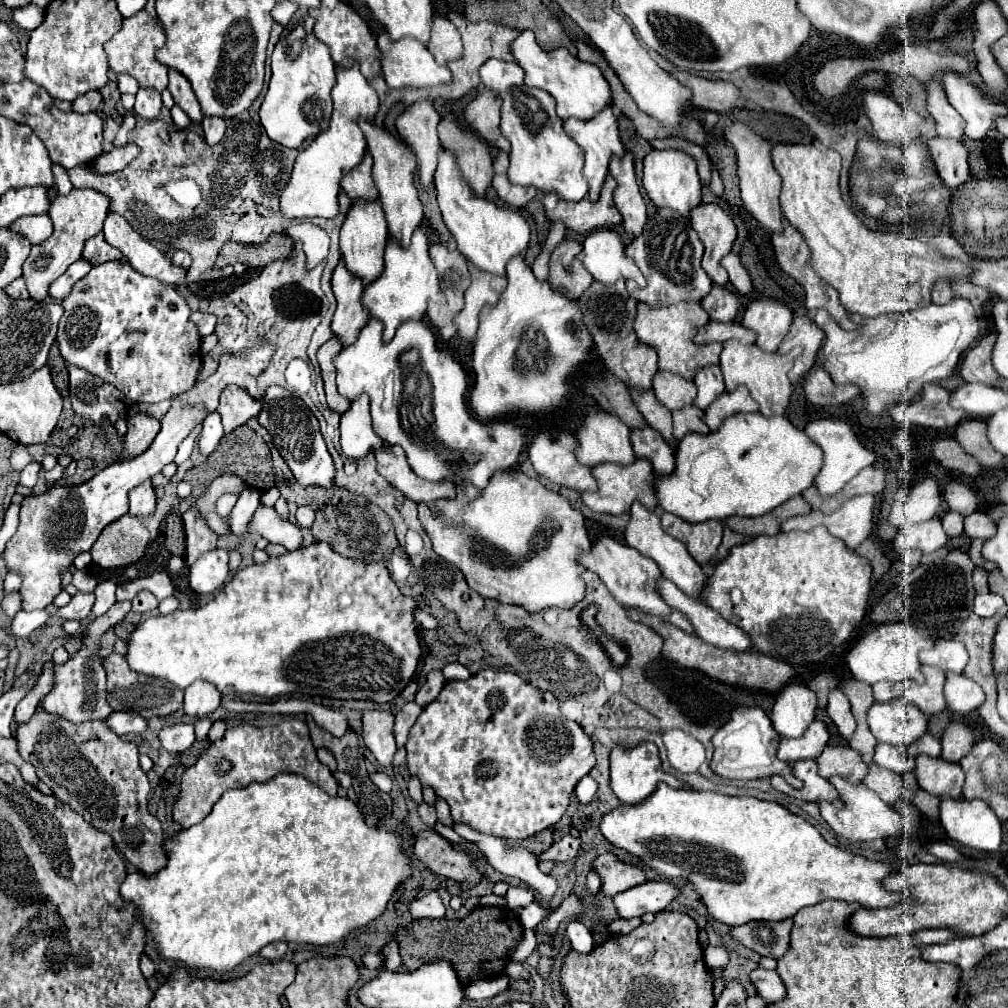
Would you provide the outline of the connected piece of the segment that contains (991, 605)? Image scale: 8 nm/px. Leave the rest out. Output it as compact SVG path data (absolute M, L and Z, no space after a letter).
M980 593L974 599L974 613L980 617L992 617L1004 605L1004 599L996 593Z

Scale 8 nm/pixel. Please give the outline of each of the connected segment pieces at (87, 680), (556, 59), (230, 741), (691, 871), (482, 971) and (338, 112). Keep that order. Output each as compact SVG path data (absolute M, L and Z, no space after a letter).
M130 601L114 603L110 607L110 611L106 611L102 617L96 617L92 623L88 623L88 629L86 629L88 639L84 641L82 649L66 665L56 665L56 669L54 669L56 685L54 685L52 693L48 693L40 701L40 707L44 707L50 713L58 713L72 723L106 719L112 713L110 705L106 703L106 673L102 671L102 657L98 657L96 649L98 649L98 637L104 631L112 629L116 623L120 623L128 611L130 611Z
M524 31L514 43L514 57L518 65L526 71L526 85L536 87L542 91L548 91L556 99L556 113L562 121L574 117L574 119L590 119L598 115L602 109L612 105L612 93L608 81L602 77L600 69L592 63L584 63L578 57L570 55L568 49L560 47L556 51L544 51L538 47L534 33Z
M302 719L282 721L272 727L254 727L254 725L238 725L226 729L224 737L212 743L196 761L196 765L188 767L182 775L182 791L174 807L174 821L178 821L184 829L196 825L204 819L210 807L222 797L222 793L230 787L246 787L250 783L266 783L274 779L278 773L296 773L306 777L310 783L324 789L328 795L338 793L338 783L316 757L316 749L310 741L308 727Z
M658 783L654 795L638 805L620 805L600 817L598 831L618 849L638 857L644 867L662 879L686 879L698 893L706 911L724 925L742 925L748 921L782 921L794 917L800 909L818 905L826 899L858 903L864 909L886 907L902 901L880 887L880 881L892 873L888 863L866 861L860 855L842 851L824 841L816 827L790 813L778 803L754 797L730 797L712 791L672 789Z
M476 907L460 921L450 919L420 919L406 927L398 927L396 943L400 947L402 965L408 971L434 959L450 959L456 965L458 977L468 987L476 979L494 979L508 965L508 953L518 945L522 925L510 909L504 907Z
M338 67L336 73L338 81L332 89L334 115L330 127L326 133L318 135L318 139L314 139L306 149L298 153L290 181L280 195L280 215L286 219L312 219L312 217L334 219L338 215L340 181L348 171L358 167L366 155L366 141L358 127L358 121L376 119L378 95L360 73L360 67L352 69Z

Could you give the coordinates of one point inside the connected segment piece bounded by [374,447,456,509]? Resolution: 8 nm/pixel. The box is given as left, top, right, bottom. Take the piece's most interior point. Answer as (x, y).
(392, 465)

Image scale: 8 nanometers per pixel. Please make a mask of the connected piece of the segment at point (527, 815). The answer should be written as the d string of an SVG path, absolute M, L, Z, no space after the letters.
M480 671L476 675L472 675L468 681L448 681L444 685L444 689L440 691L438 699L434 699L430 705L426 705L422 709L422 715L416 719L414 727L408 733L408 743L406 743L406 751L408 751L408 771L410 777L418 777L422 785L430 785L436 793L438 799L444 799L450 805L450 813L454 823L460 825L468 825L470 829L478 831L478 833L486 833L486 835L496 835L502 837L506 841L522 841L528 839L552 825L556 825L560 821L560 817L564 815L572 791L576 787L576 783L590 773L590 769L594 767L594 751L592 751L592 739L588 737L588 733L576 723L576 721L568 721L560 715L558 711L558 701L552 693L542 693L540 689L532 687L530 683L526 683L524 679L520 679L516 673L510 671Z

